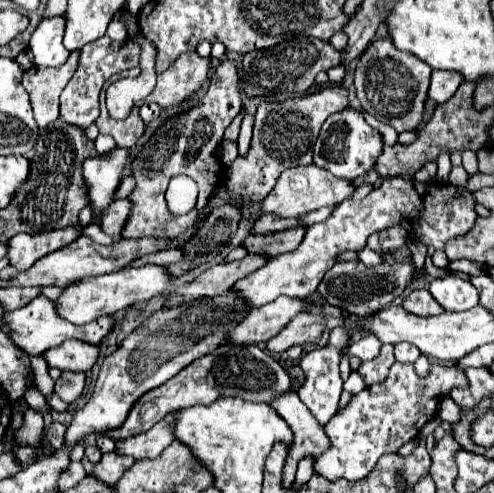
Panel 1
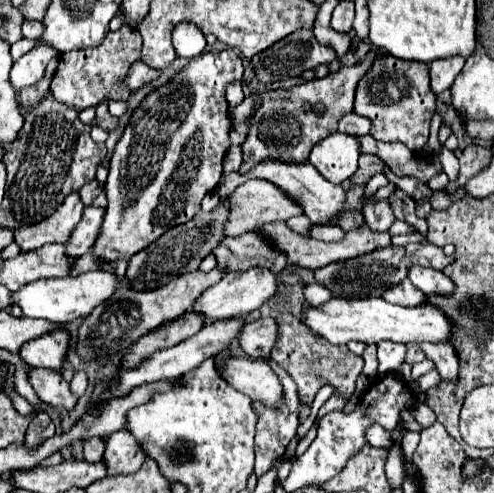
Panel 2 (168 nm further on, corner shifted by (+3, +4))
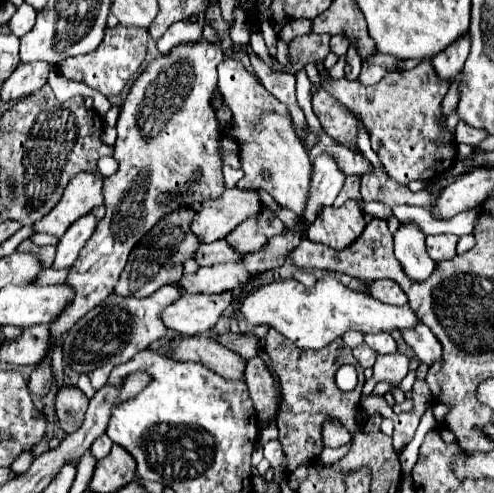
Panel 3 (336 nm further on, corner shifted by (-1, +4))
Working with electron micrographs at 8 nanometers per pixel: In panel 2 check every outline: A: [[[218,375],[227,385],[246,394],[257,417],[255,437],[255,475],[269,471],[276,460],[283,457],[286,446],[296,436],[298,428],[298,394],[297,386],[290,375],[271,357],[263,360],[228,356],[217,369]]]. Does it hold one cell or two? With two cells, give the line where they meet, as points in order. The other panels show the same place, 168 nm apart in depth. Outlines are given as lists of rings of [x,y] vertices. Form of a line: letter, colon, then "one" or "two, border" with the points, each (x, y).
A: two, border (262, 360), (277, 377), (281, 385), (282, 399), (277, 405), (256, 399), (251, 401)

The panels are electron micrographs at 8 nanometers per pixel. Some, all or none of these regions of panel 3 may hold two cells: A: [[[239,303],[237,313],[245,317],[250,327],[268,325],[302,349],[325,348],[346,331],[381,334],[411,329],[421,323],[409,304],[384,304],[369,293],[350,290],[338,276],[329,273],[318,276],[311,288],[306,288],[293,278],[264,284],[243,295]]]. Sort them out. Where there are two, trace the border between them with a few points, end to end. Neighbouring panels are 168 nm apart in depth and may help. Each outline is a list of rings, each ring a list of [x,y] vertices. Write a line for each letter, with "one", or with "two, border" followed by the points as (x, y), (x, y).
A: one

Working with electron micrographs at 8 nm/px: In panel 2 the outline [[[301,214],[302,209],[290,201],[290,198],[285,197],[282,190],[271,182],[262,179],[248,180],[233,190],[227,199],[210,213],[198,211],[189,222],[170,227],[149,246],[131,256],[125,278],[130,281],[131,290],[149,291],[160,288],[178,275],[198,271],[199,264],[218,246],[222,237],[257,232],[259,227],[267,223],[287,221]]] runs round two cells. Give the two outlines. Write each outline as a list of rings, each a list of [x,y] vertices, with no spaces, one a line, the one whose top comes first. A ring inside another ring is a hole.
[[[251,179],[233,190],[225,202],[228,205],[226,224],[223,226],[223,237],[233,237],[245,232],[257,232],[259,227],[270,222],[287,221],[293,216],[302,214],[295,202],[285,197],[282,190],[262,179]]]
[[[225,201],[219,203],[210,213],[204,210],[198,211],[189,222],[170,227],[149,246],[145,246],[144,249],[131,256],[125,276],[127,281],[130,281],[130,289],[154,290],[164,286],[171,279],[177,278],[178,275],[198,271],[204,257],[208,256],[222,240],[227,213],[228,205]]]

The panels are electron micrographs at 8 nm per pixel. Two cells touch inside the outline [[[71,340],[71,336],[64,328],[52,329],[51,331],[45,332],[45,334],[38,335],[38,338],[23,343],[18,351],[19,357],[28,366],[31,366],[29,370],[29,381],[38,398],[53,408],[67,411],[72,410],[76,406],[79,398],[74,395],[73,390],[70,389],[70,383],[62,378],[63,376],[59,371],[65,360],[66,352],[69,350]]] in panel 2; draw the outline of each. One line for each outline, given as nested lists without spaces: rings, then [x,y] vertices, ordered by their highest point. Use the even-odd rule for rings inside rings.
[[[52,329],[19,347],[18,355],[34,369],[59,370],[71,344],[71,336],[63,329]]]
[[[34,369],[29,370],[29,381],[38,398],[45,404],[64,410],[72,410],[78,398],[70,389],[70,383],[62,378],[59,370]]]

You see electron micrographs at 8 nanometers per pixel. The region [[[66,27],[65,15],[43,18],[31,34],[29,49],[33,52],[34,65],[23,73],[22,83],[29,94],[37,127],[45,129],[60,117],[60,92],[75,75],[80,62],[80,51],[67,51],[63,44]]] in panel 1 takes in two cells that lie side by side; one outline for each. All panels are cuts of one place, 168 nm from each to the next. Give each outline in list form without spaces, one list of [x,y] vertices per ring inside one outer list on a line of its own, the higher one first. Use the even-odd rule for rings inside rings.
[[[65,15],[41,19],[31,34],[28,47],[33,52],[35,66],[62,66],[69,57],[70,51],[63,44],[65,27]]]
[[[70,51],[62,66],[33,65],[23,73],[22,83],[29,94],[37,127],[45,129],[60,117],[60,92],[75,75],[80,62],[80,51]]]

